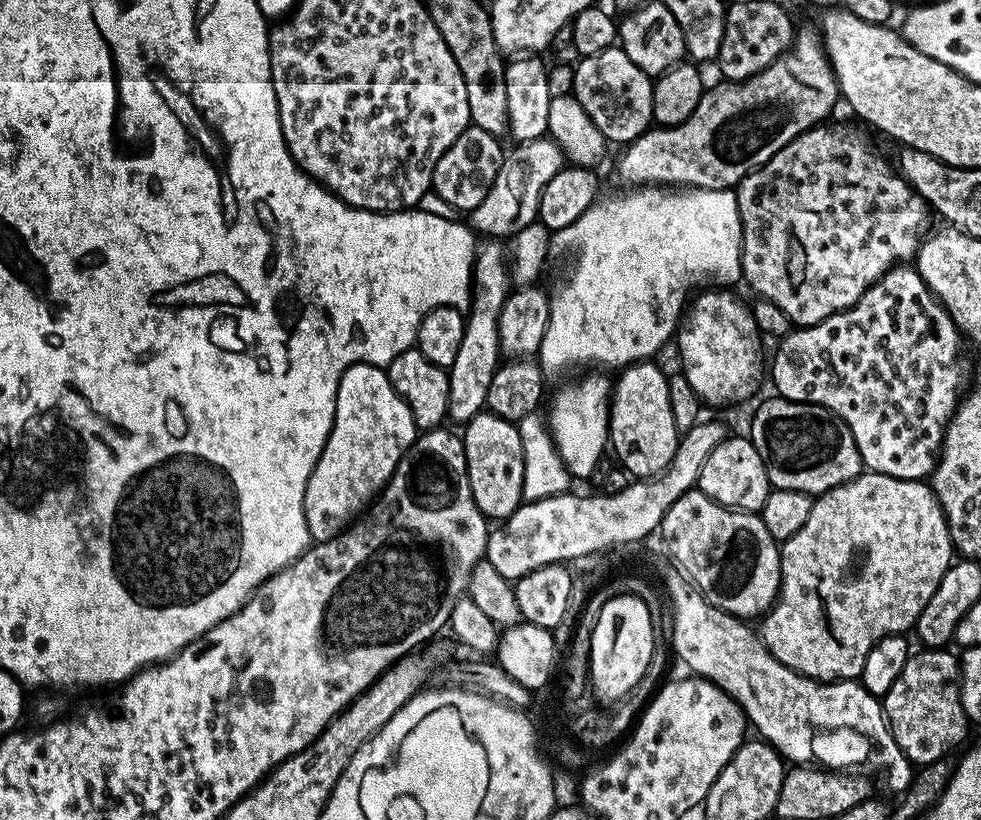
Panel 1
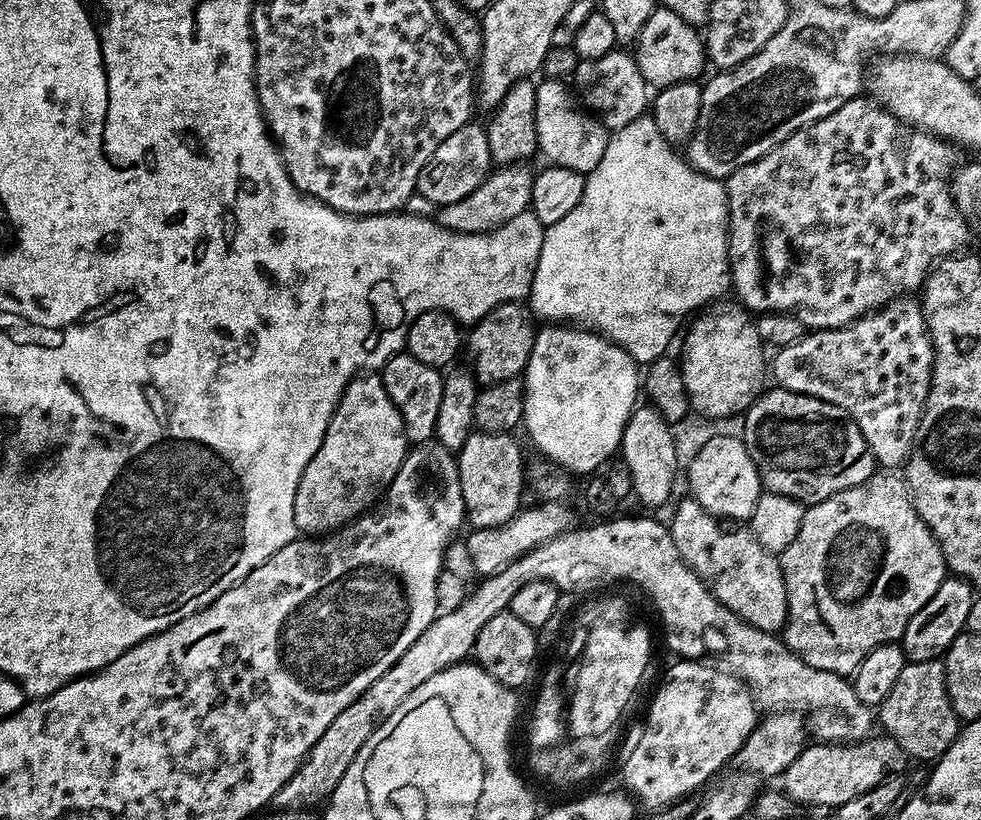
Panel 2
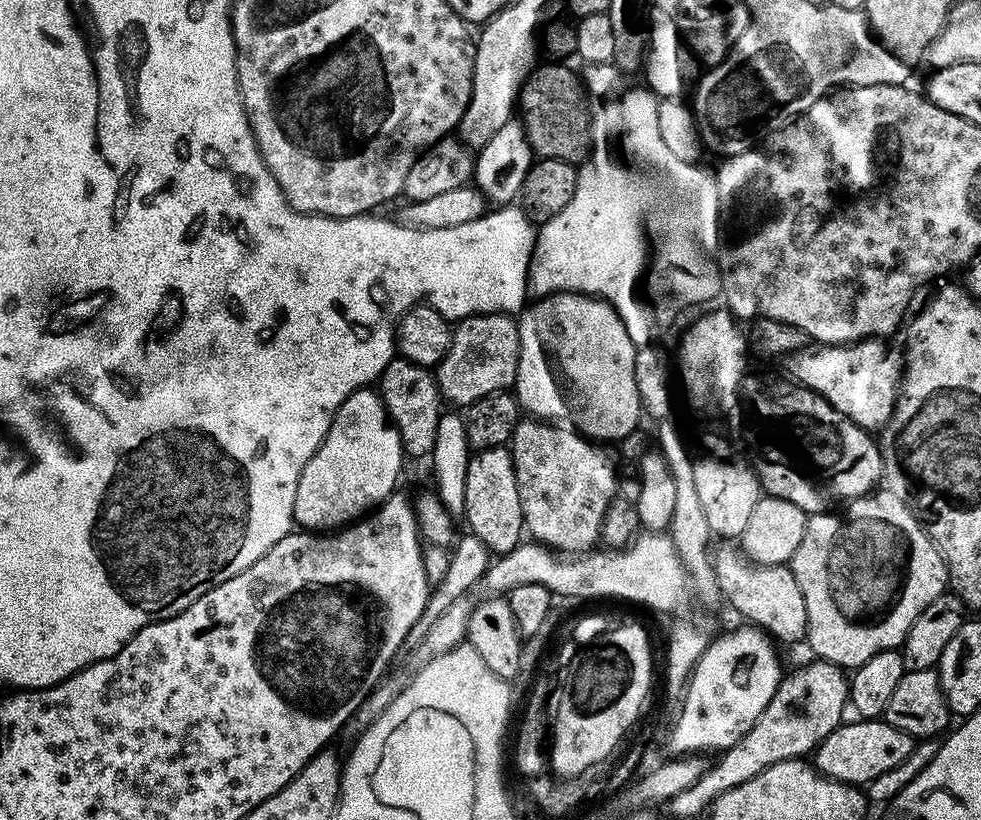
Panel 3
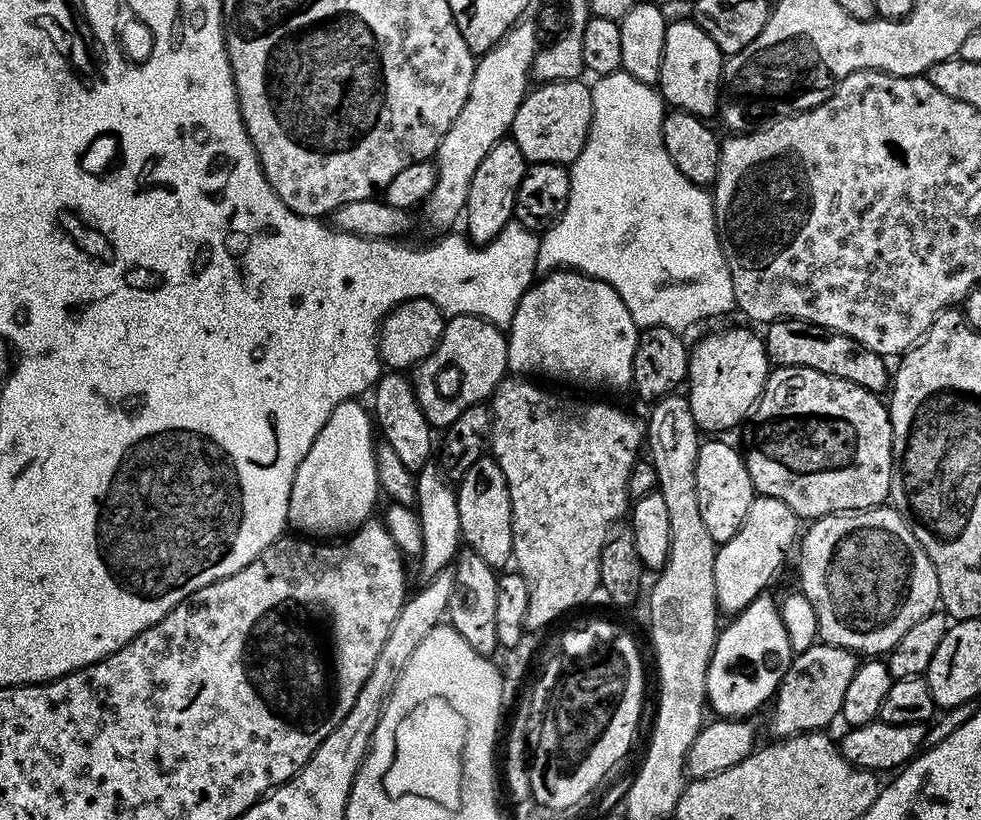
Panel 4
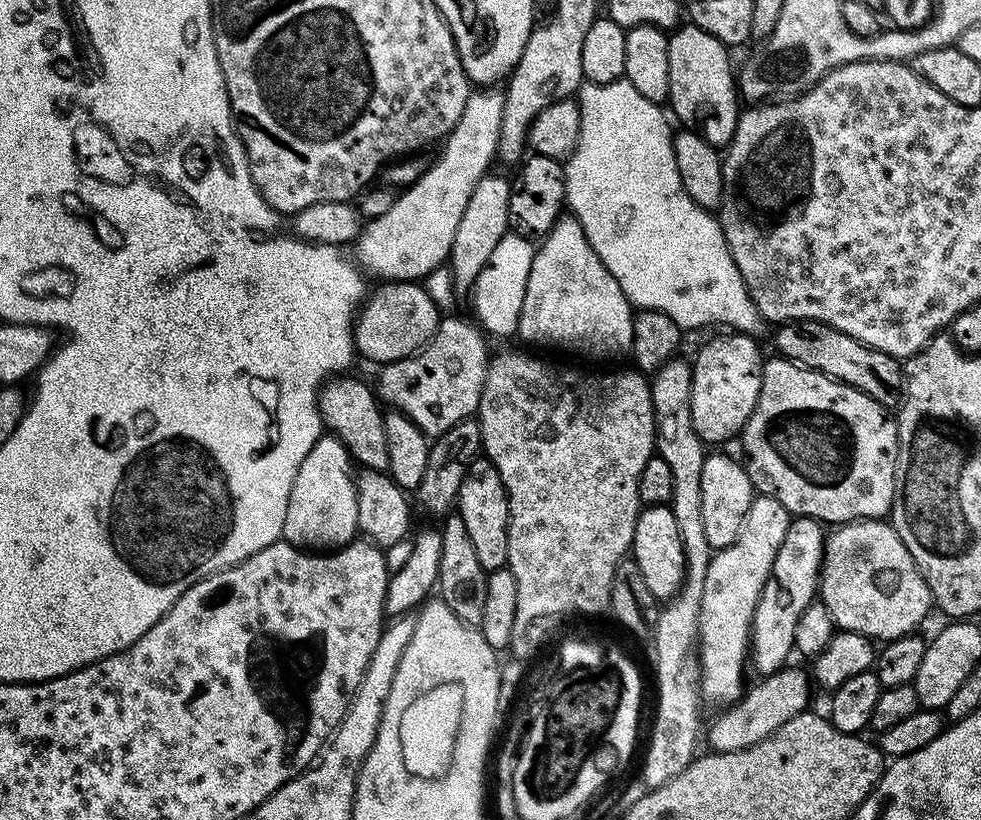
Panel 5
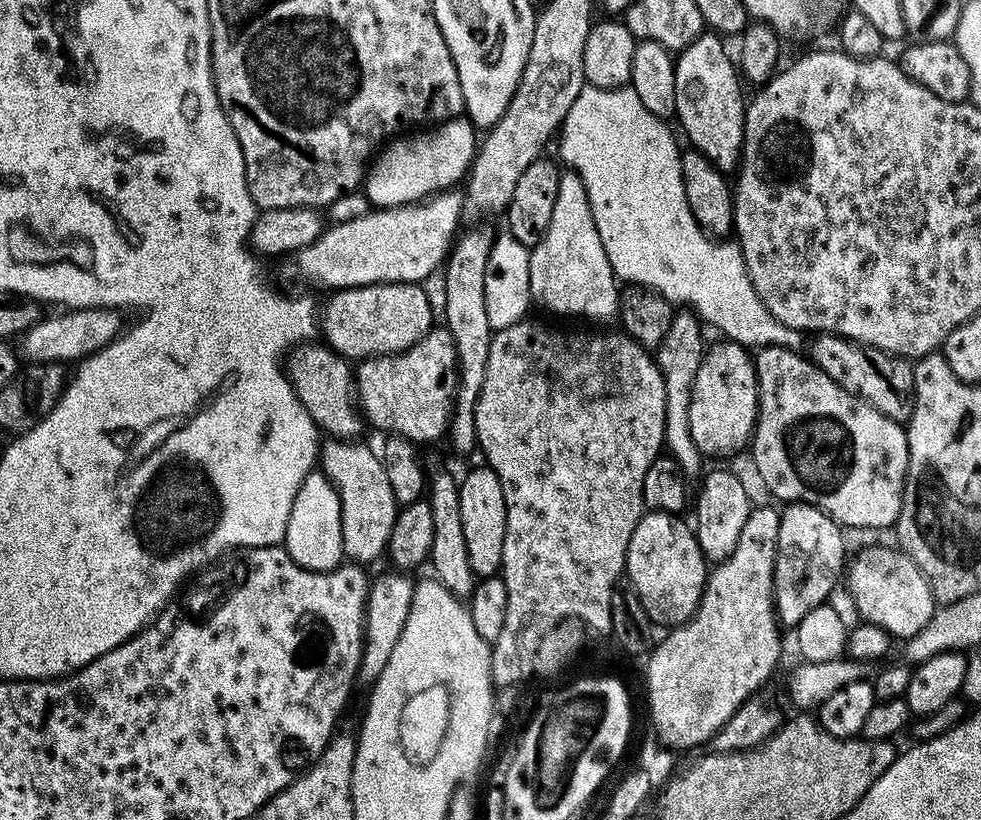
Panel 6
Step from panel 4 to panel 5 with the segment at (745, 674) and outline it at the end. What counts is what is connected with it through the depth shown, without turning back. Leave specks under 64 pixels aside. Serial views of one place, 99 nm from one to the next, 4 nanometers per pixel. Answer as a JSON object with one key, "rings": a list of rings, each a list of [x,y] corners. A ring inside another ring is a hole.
{"rings":[[[798,516],[786,530],[782,546],[778,546],[772,577],[762,590],[752,619],[750,664],[760,671],[761,677],[774,674],[785,667],[789,663],[788,655],[793,655],[798,622],[820,591],[820,567],[824,565],[825,539],[826,528],[821,521],[813,520],[810,516]]]}

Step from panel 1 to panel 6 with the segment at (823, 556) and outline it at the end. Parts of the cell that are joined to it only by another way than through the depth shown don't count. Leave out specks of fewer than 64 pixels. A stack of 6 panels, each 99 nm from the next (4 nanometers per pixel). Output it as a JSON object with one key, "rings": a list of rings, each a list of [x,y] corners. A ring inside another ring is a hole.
{"rings":[[[891,547],[864,548],[853,560],[851,557],[846,568],[846,584],[848,580],[856,612],[863,623],[882,626],[893,638],[907,638],[918,634],[930,622],[938,605],[922,570],[899,547]]]}

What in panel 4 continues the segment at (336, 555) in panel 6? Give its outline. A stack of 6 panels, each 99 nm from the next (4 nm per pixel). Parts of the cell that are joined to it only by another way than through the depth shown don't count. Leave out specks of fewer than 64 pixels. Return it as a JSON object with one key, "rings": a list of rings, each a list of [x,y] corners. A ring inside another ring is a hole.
{"rings":[[[353,398],[350,400],[343,400],[338,406],[334,406],[334,410],[330,414],[330,418],[326,422],[326,426],[322,426],[322,430],[318,430],[318,438],[314,438],[314,442],[310,446],[310,450],[306,454],[306,458],[302,458],[302,462],[298,466],[298,470],[294,474],[294,482],[290,490],[290,502],[288,503],[288,522],[294,529],[297,528],[297,533],[303,534],[308,538],[340,538],[345,534],[351,534],[365,523],[373,515],[372,507],[376,504],[376,496],[381,495],[379,486],[379,474],[376,469],[376,445],[377,441],[372,440],[372,432],[374,433],[374,420],[370,415],[369,409],[360,405],[359,399]]]}

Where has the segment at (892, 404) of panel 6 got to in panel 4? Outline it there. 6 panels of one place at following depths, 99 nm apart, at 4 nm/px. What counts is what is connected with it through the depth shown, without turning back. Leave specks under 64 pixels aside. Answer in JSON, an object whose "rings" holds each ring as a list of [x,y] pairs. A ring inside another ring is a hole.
{"rings":[[[773,320],[763,333],[764,348],[773,365],[782,368],[809,368],[827,376],[837,376],[854,382],[866,390],[884,394],[890,388],[890,364],[885,357],[829,328],[805,320]],[[889,364],[889,368],[888,368]]]}

